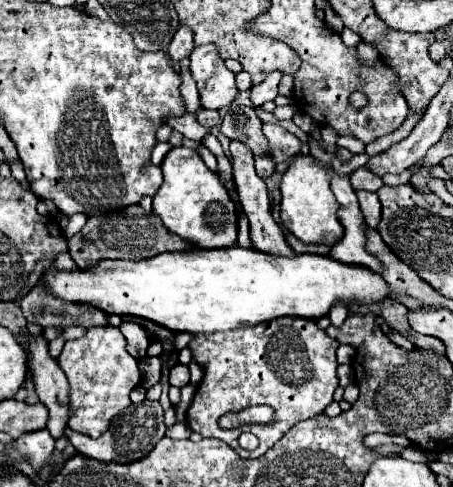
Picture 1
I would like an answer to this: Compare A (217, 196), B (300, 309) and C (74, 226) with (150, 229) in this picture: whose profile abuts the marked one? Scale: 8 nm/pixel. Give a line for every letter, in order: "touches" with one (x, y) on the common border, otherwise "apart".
A: touches (171, 231)
B: touches (135, 260)
C: touches (78, 230)

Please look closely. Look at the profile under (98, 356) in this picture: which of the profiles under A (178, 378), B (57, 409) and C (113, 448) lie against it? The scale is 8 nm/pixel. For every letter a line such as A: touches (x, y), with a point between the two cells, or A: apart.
A: apart
B: touches (69, 391)
C: touches (104, 432)

